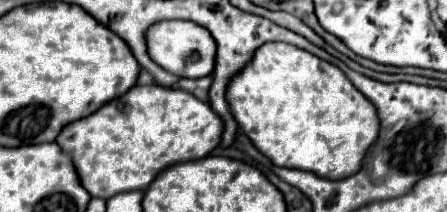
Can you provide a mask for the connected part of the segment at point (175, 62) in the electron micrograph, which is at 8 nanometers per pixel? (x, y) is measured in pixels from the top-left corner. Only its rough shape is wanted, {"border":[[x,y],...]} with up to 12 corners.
{"border":[[192,21],[148,27],[150,59],[178,77],[206,77],[216,43]]}

